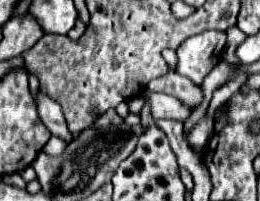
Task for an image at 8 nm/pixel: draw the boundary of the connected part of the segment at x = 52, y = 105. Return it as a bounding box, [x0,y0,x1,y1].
[37,92,75,142]

